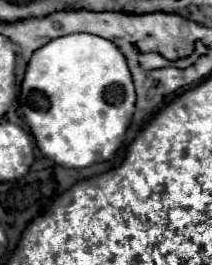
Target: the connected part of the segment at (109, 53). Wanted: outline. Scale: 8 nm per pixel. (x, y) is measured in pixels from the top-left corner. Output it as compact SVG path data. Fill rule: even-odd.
M68 34L34 52L20 90L20 108L40 152L64 168L110 160L124 142L134 102L126 58L116 44L94 34Z

